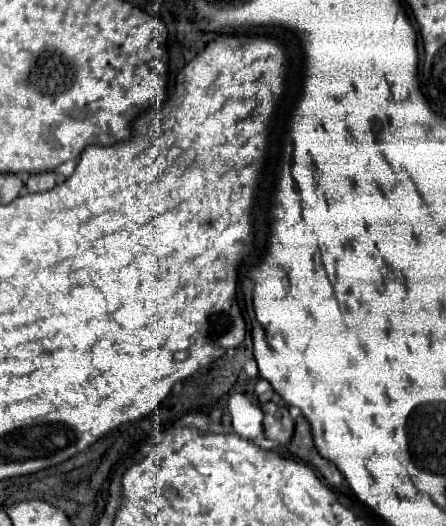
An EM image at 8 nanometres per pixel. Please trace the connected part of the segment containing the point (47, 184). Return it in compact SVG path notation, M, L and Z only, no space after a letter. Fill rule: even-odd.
M37 173L37 175L29 175L25 187L27 191L35 193L35 191L49 191L53 189L55 185L59 185L63 181L63 177L59 173Z

